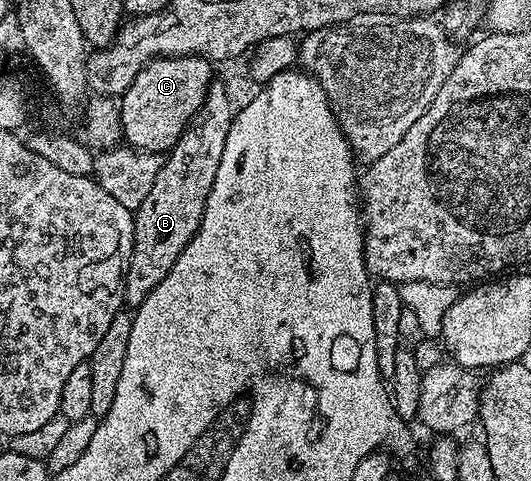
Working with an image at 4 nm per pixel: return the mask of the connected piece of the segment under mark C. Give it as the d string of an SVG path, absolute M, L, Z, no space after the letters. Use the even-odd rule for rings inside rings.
M155 57L132 79L132 87L122 94L120 108L122 111L122 135L125 144L132 149L142 149L145 153L165 154L178 141L178 137L188 127L192 115L204 103L204 95L212 80L211 62L204 57Z

